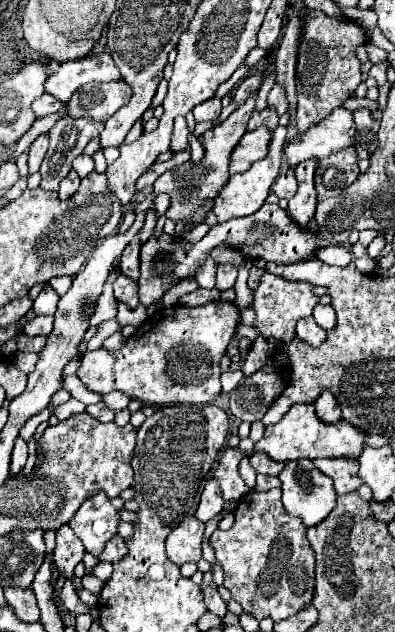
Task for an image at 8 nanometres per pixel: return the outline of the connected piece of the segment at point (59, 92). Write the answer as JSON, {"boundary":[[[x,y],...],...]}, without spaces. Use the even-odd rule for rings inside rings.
{"boundary":[[[102,52],[60,64],[60,68],[46,80],[44,88],[58,100],[68,102],[70,96],[86,82],[112,82],[112,80],[120,80],[120,72],[114,66],[112,56],[108,52]]]}

